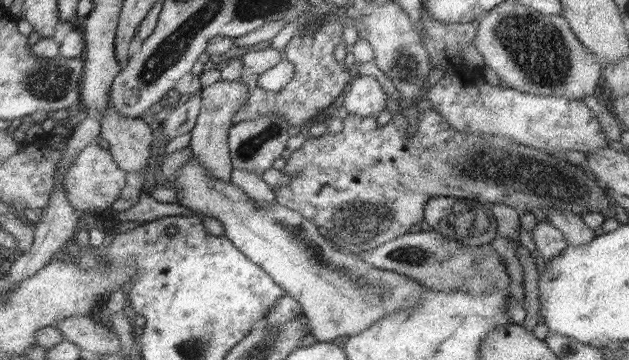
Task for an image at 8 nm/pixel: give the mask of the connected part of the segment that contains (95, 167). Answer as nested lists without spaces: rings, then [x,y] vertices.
[[[90,142],[72,159],[72,163],[62,175],[66,200],[78,215],[83,212],[98,215],[99,212],[110,208],[110,204],[118,198],[124,188],[125,174],[118,168],[108,150],[102,149],[96,142]]]

